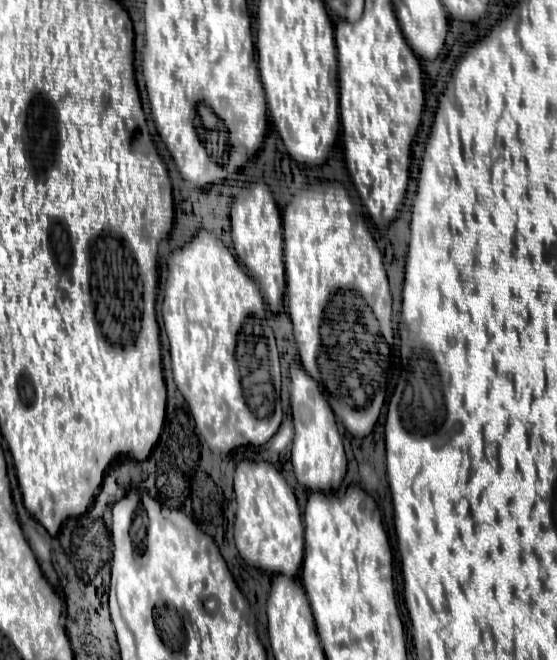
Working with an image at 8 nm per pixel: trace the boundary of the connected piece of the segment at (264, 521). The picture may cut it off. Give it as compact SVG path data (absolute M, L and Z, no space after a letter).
M244 460L234 472L236 520L234 544L248 566L262 572L296 578L304 560L304 524L292 488L268 462Z

